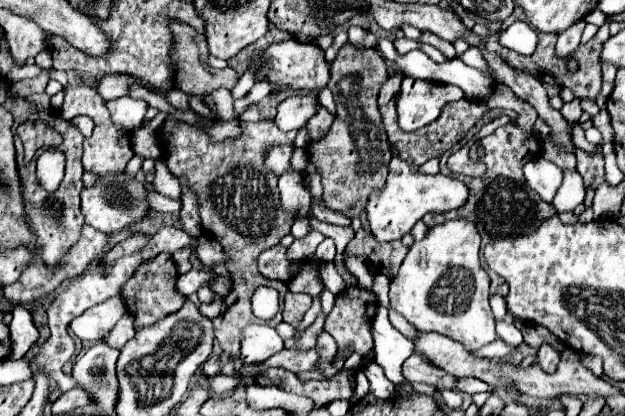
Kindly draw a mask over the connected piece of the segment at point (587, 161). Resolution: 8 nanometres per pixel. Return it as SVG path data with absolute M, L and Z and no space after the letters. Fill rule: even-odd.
M580 148L576 150L576 158L578 158L578 166L576 168L578 168L578 172L583 177L586 189L583 204L586 208L590 208L596 188L604 182L604 158L602 158L600 152L594 154L594 156L588 156Z

